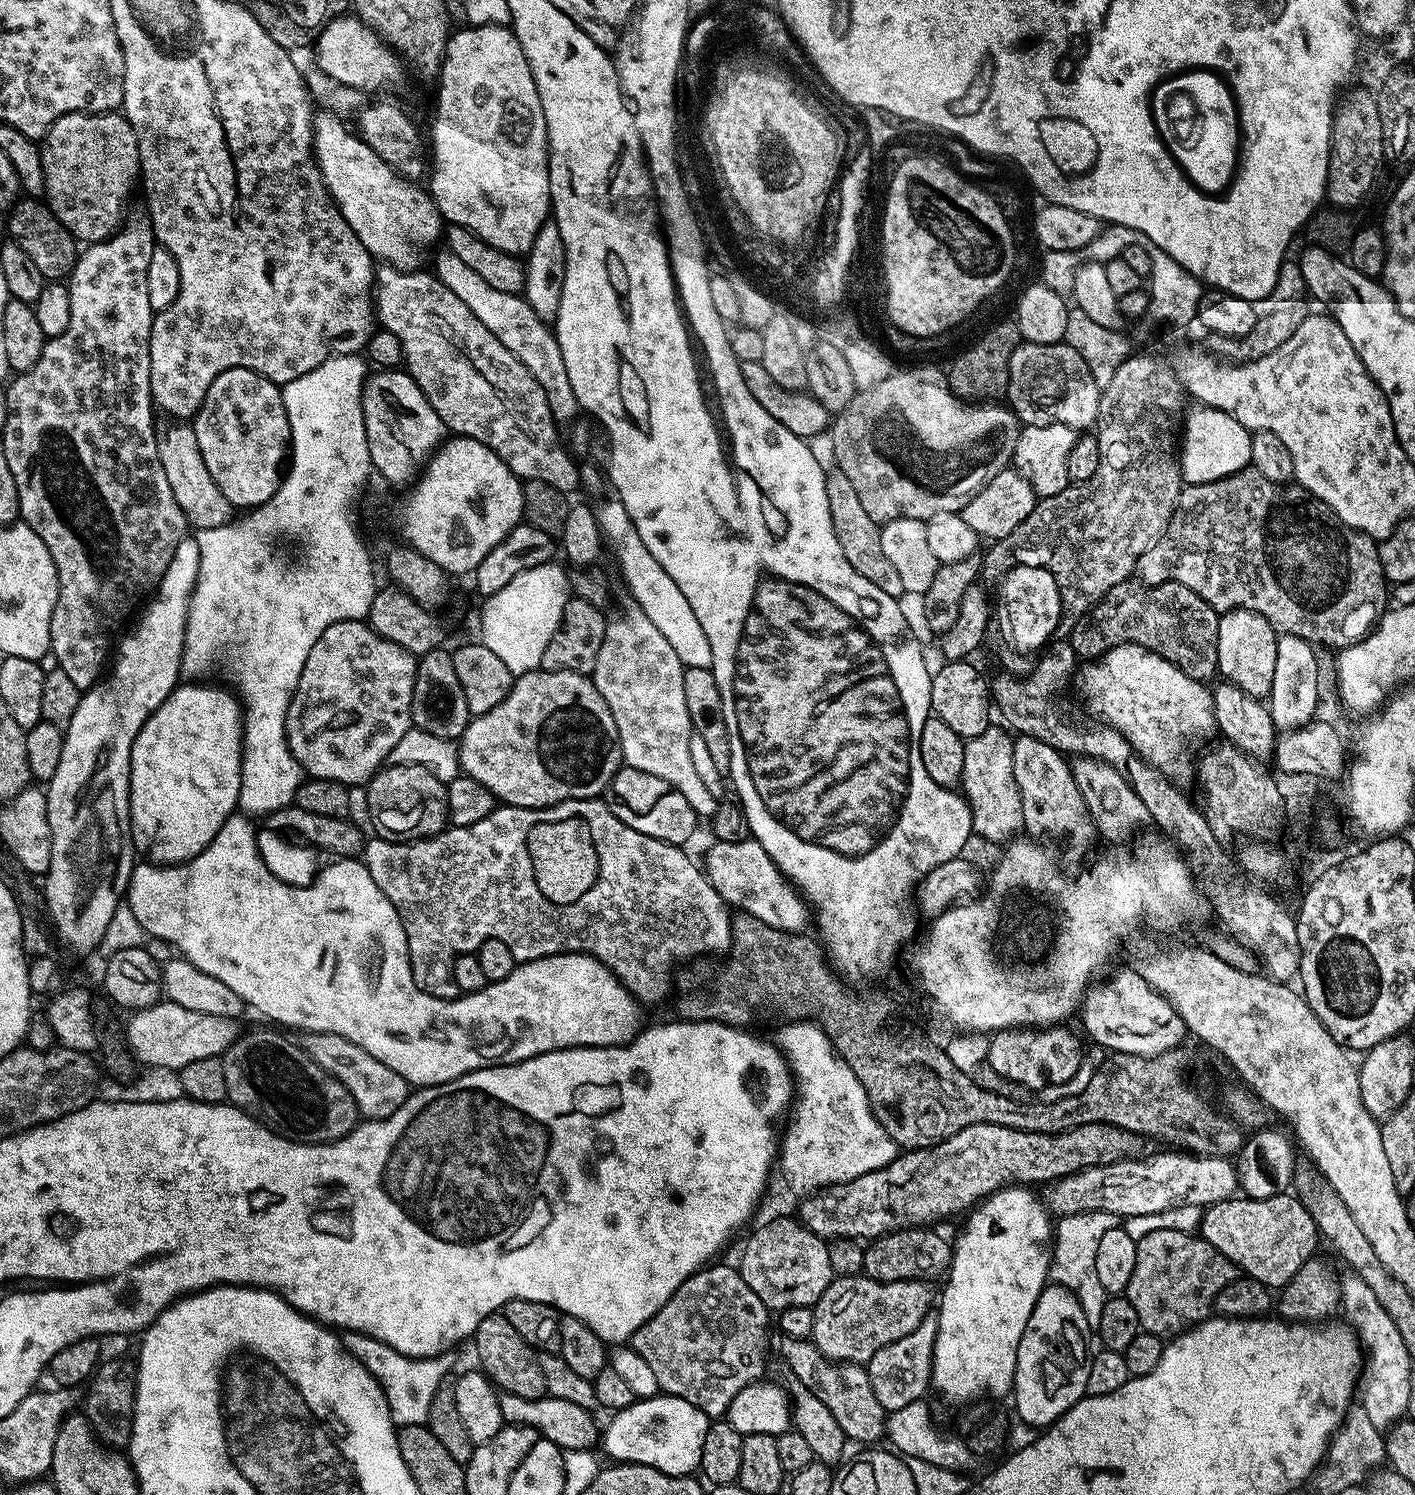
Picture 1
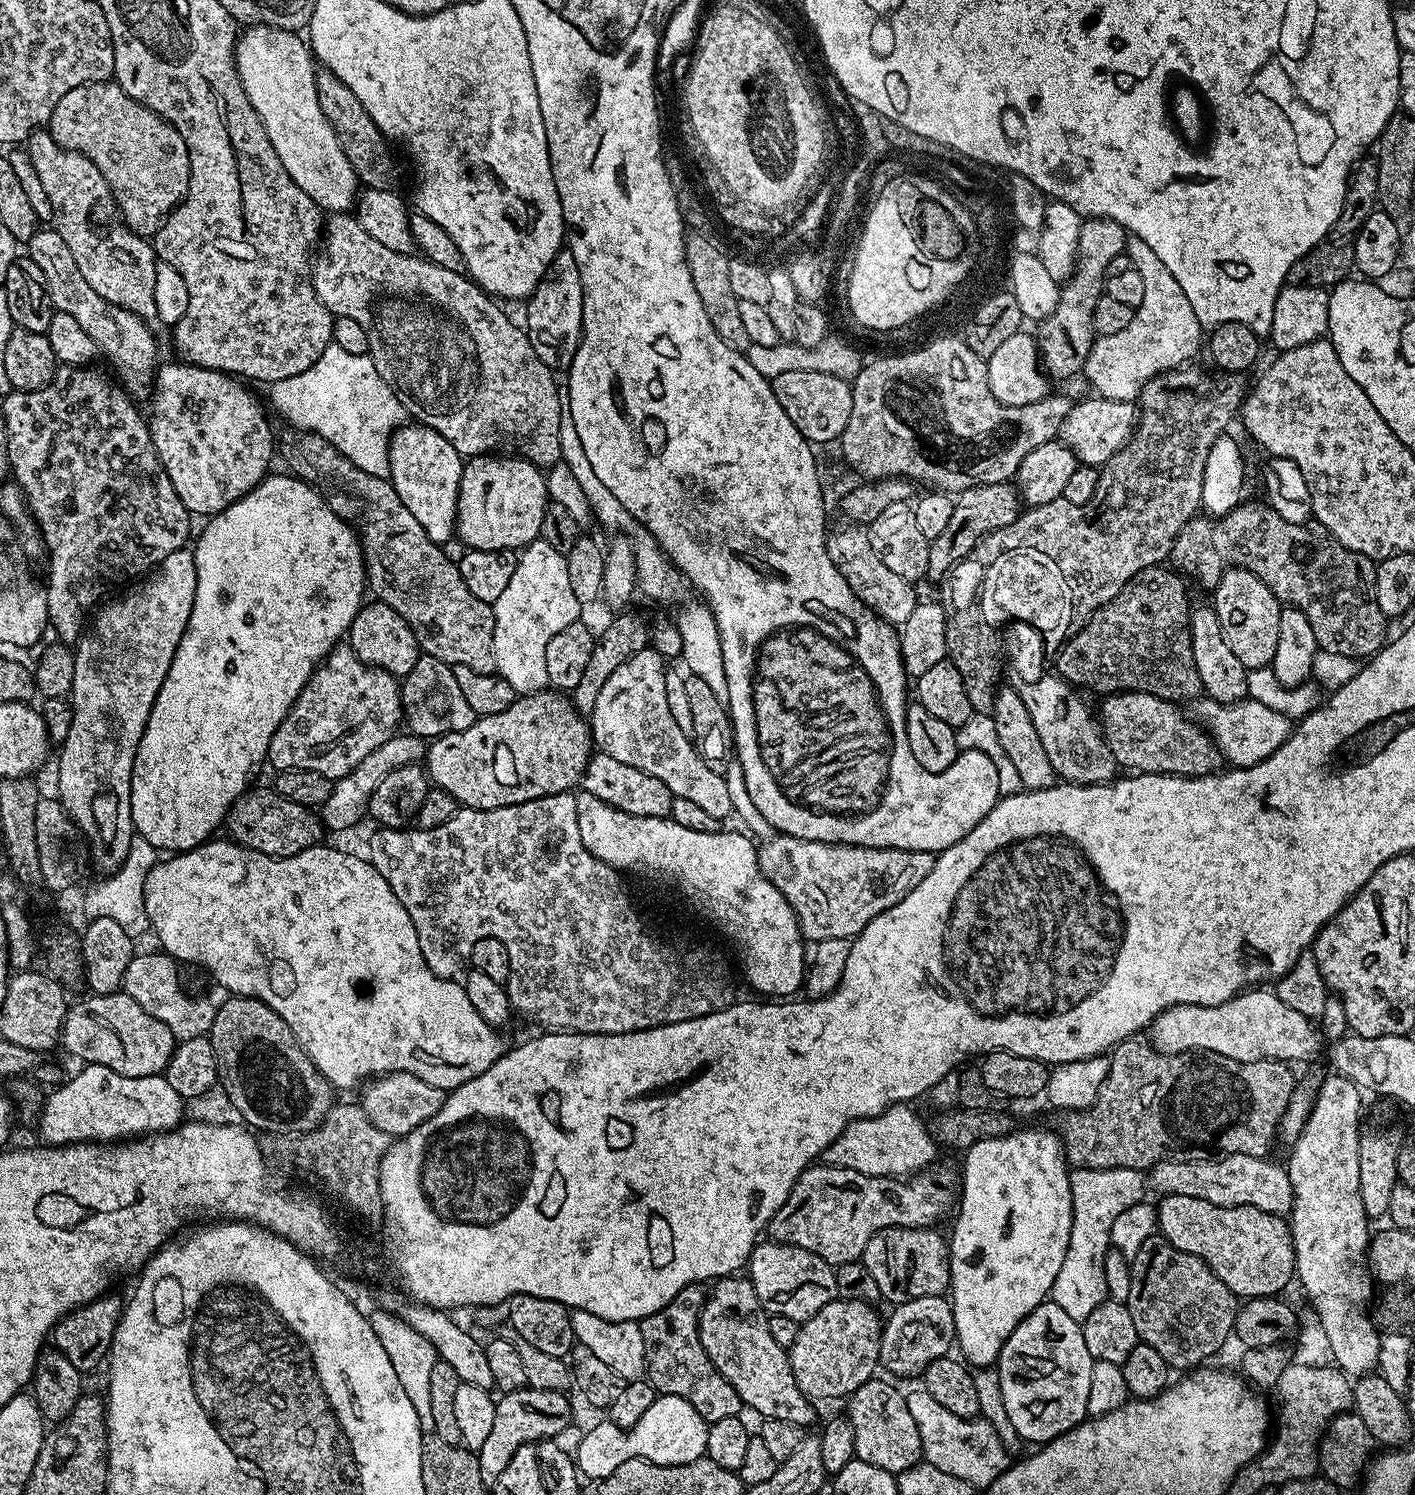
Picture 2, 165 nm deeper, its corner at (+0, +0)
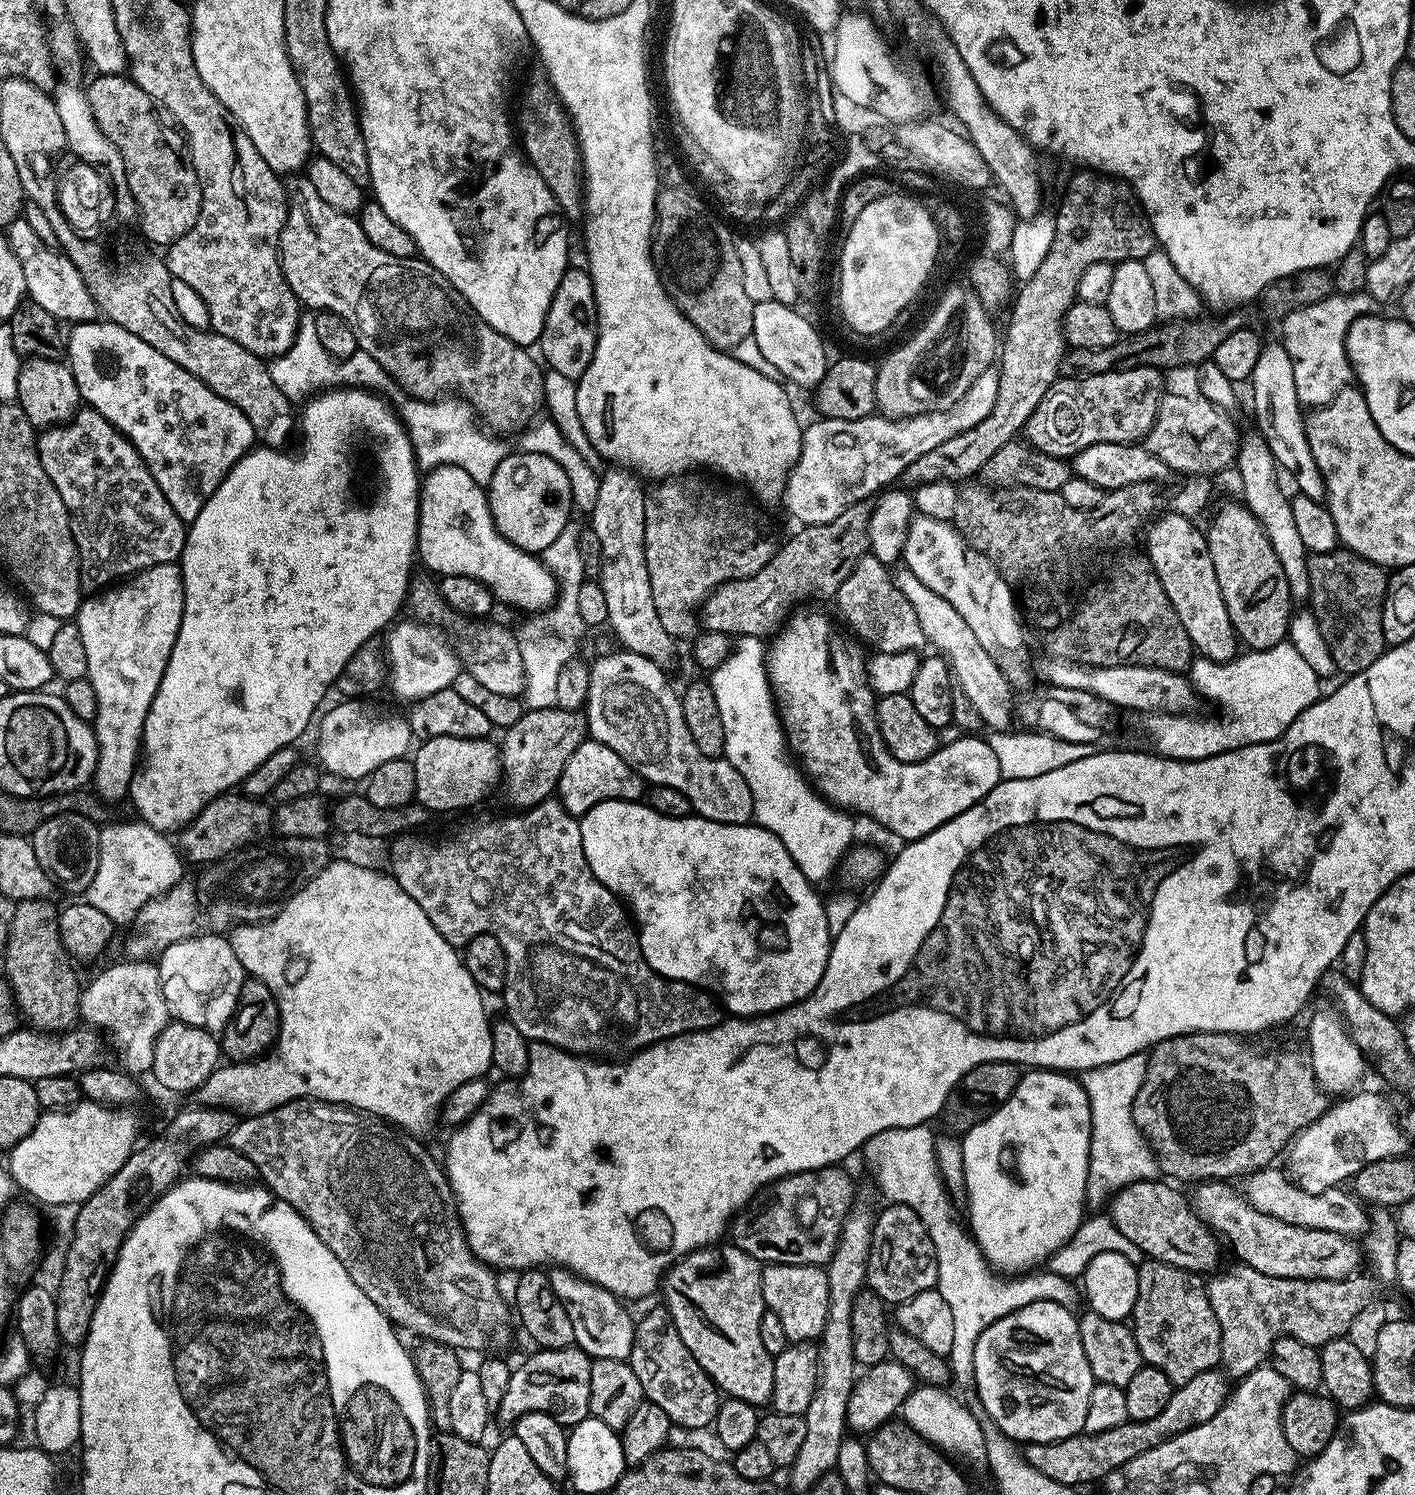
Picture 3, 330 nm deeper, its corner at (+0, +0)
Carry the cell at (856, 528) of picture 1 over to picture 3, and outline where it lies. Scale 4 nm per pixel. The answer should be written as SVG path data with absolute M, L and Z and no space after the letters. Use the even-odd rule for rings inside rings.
M866 555L855 564L850 578L836 591L834 603L840 607L841 618L848 623L847 631L857 641L865 640L876 652L916 652L925 647L914 606L898 590L893 573L876 556Z

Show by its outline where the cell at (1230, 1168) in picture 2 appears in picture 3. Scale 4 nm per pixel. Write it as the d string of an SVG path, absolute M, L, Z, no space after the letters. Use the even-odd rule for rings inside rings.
M1269 1166L1251 1173L1243 1181L1245 1184L1244 1188L1242 1187L1242 1195L1262 1214L1270 1214L1270 1218L1278 1218L1282 1222L1290 1222L1294 1226L1313 1228L1314 1230L1330 1230L1334 1234L1353 1238L1363 1237L1367 1233L1369 1213L1366 1211L1365 1205L1351 1191L1344 1192L1343 1187L1338 1187L1327 1188L1325 1192L1318 1194L1310 1194L1292 1183L1281 1169L1280 1172L1276 1166Z

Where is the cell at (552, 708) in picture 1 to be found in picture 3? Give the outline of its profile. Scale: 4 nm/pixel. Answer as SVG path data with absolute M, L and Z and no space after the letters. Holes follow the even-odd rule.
M439 736L423 741L414 752L412 765L416 779L416 798L429 813L456 812L459 808L472 808L480 804L492 791L497 791L502 780L500 750L492 738L471 740Z

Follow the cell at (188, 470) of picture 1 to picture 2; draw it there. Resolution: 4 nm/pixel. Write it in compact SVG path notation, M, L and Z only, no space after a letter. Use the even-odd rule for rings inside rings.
M37 230L31 240L27 241L26 255L41 268L42 275L46 277L53 309L70 314L70 318L76 319L78 326L82 326L82 330L86 330L86 334L94 338L97 353L101 357L105 356L116 367L123 387L128 390L147 389L153 383L158 359L156 360L156 340L146 321L122 306L106 302L102 294L95 292L90 282L82 278L78 262L74 262L74 254L70 254L66 242L62 242L55 230Z

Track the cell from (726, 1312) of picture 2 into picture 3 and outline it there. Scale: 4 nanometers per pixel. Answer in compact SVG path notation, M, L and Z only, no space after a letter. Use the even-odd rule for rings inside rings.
M731 1242L696 1248L681 1256L664 1274L662 1293L663 1307L672 1316L674 1326L686 1342L690 1354L702 1366L704 1373L725 1397L750 1402L757 1406L767 1405L774 1390L774 1357L766 1354L762 1346L758 1326L762 1326L762 1314L766 1311L762 1294L762 1264Z

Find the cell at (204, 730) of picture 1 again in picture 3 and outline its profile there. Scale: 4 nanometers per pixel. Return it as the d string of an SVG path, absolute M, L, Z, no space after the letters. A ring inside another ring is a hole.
M341 386L313 395L305 403L309 404L305 406L304 413L300 416L300 428L304 431L304 437L300 440L300 449L297 452L284 453L279 452L281 449L276 446L253 447L252 451L247 452L226 474L226 478L218 486L218 490L214 490L214 494L206 502L206 506L202 506L198 518L194 518L187 525L184 538L184 553L180 555L178 561L180 573L182 574L182 582L184 583L184 613L182 614L182 622L178 630L178 638L174 642L174 650L170 654L168 665L162 674L162 682L158 686L158 690L154 694L154 702L146 714L144 738L142 741L142 763L137 767L135 774L132 775L132 787L130 789L130 801L132 800L137 814L140 815L137 817L143 823L150 825L154 830L165 834L179 833L180 829L189 824L211 800L217 800L220 796L239 789L247 776L253 774L255 768L265 763L275 751L294 745L292 743L307 730L308 723L312 720L312 715L314 715L314 720L314 717L317 715L316 707L323 702L324 695L328 692L328 687L331 689L335 685L336 679L340 677L342 670L346 666L346 662L350 662L350 658L354 658L357 650L365 647L371 641L368 640L371 636L378 635L380 631L383 633L401 615L401 613L399 614L400 608L402 612L408 599L409 587L414 579L412 563L415 565L418 560L416 535L418 534L418 522L420 521L420 485L422 483L422 476L421 473L416 473L416 468L418 469L416 450L412 447L412 439L408 436L403 420L400 419L397 409L393 405L391 408L383 399L387 400L383 395L377 394L375 391L363 386Z

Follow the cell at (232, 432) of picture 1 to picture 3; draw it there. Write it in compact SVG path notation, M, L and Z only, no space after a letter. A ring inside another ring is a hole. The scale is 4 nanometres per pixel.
M107 318L76 322L69 328L72 329L66 332L66 363L74 374L81 401L102 414L135 446L154 482L158 482L158 490L166 494L166 502L170 502L174 514L185 522L198 518L202 506L218 490L226 474L257 443L250 418L238 406L226 402L226 398L218 398L212 388L182 370L178 362L170 362L166 354L158 354L154 346L142 342L138 334L130 334L130 330Z

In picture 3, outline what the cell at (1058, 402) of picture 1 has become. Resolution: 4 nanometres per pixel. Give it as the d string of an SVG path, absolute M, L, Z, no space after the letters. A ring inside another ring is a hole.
M989 366L982 374L978 374L978 378L974 378L970 390L966 390L957 404L938 412L923 412L917 416L899 418L879 414L863 416L857 420L816 418L809 428L807 425L803 429L800 457L784 481L782 504L788 507L794 519L806 525L830 522L838 518L842 510L871 501L881 490L892 486L887 484L894 483L896 479L899 481L905 470L918 458L922 458L922 454L970 430L982 422L982 418L991 414L999 381L999 371Z

